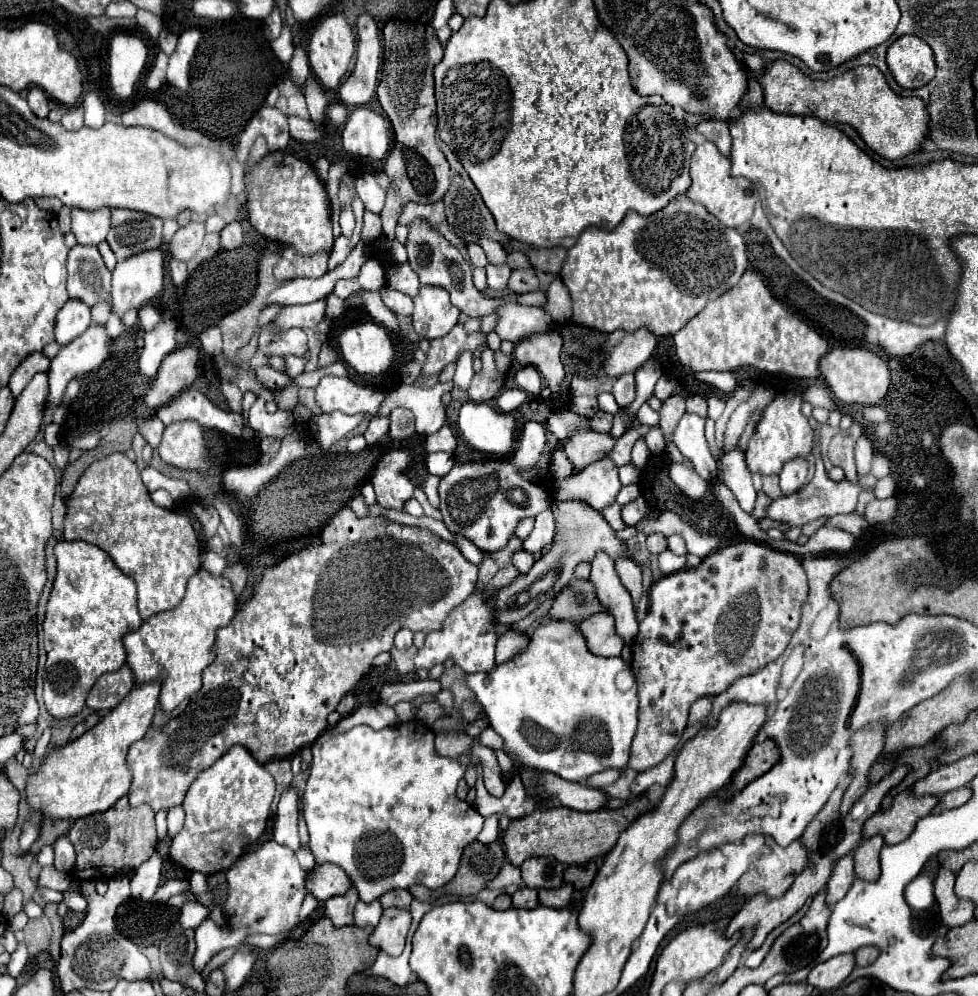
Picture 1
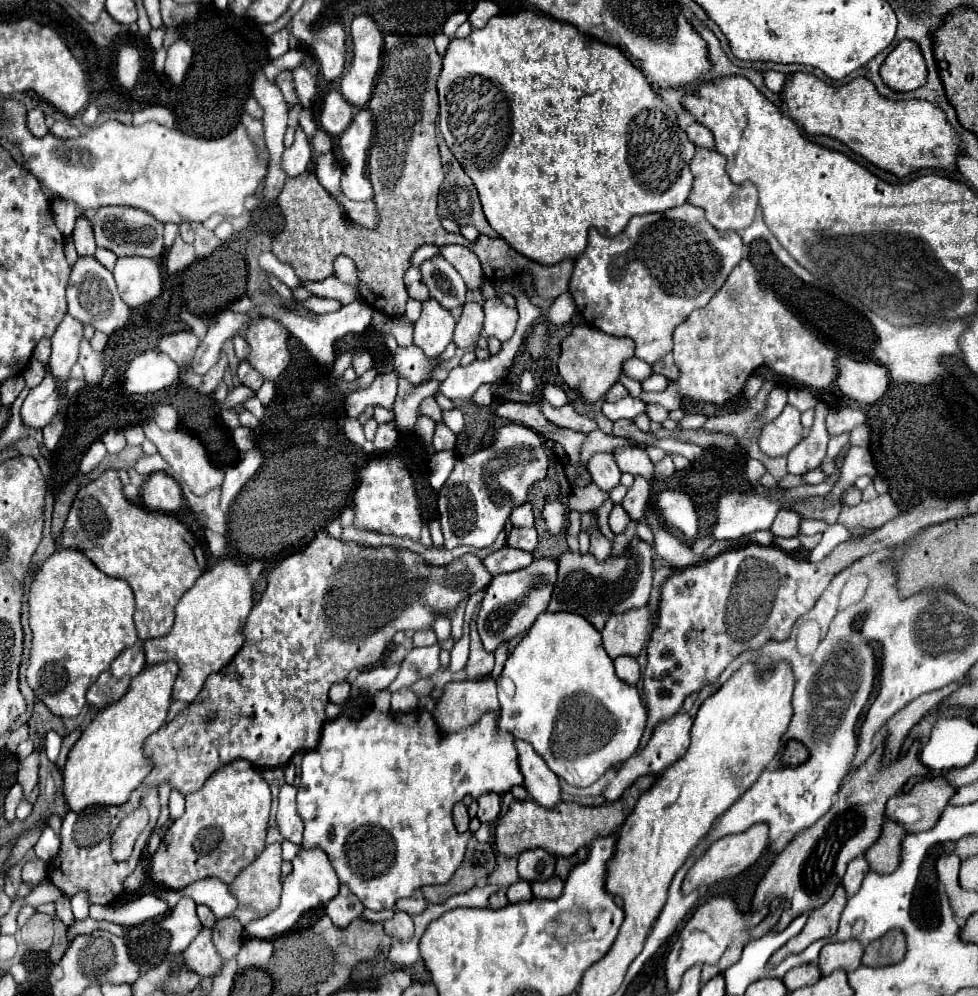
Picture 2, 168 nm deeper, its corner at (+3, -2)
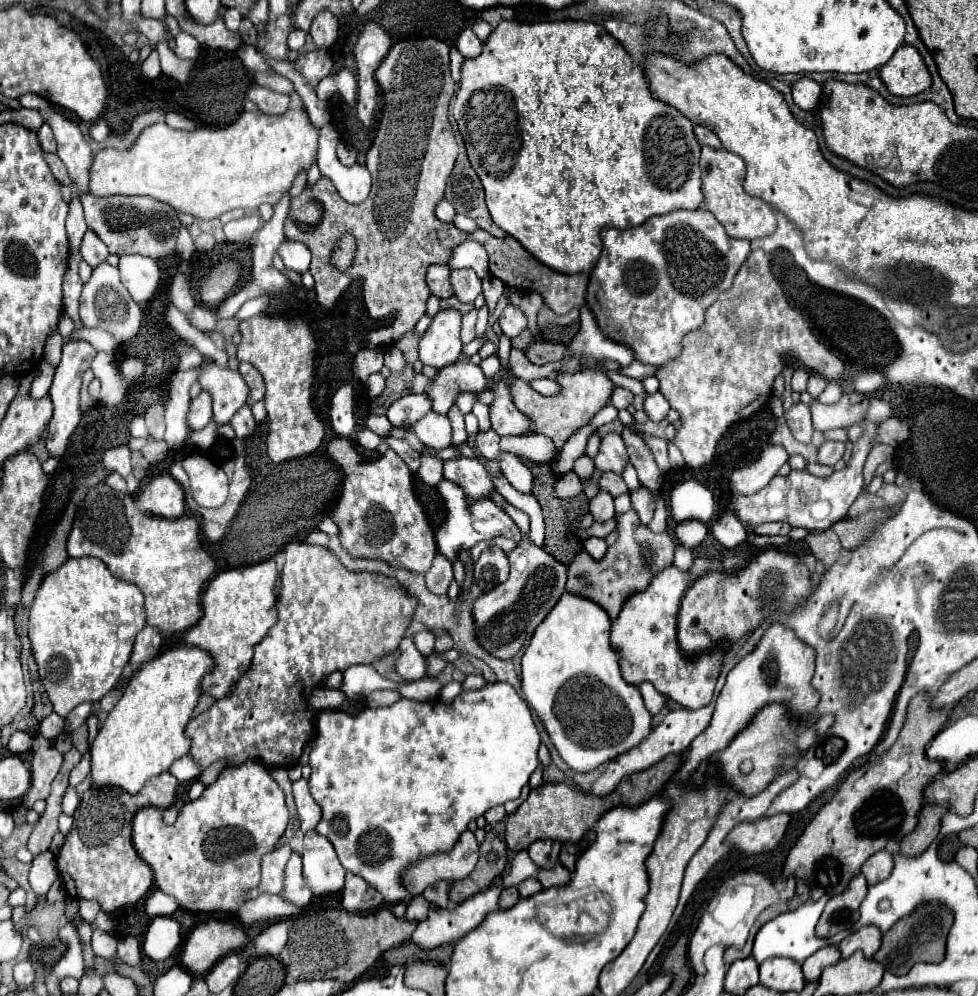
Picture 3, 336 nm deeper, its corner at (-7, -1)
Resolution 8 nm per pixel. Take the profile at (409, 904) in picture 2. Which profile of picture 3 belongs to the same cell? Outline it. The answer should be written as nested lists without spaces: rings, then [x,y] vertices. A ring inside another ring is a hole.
[[[442,880],[442,882],[436,882],[434,886],[430,886],[430,888],[424,892],[424,896],[426,896],[432,904],[436,904],[436,906],[440,906],[440,908],[446,908],[446,906],[448,906],[448,890],[450,890],[450,882]]]

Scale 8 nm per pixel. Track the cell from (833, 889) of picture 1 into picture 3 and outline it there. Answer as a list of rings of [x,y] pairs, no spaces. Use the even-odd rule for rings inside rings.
[[[882,850],[874,856],[870,856],[864,866],[862,866],[862,874],[866,876],[868,884],[876,884],[876,882],[882,882],[890,872],[892,872],[894,864],[892,864],[892,854],[888,850]]]

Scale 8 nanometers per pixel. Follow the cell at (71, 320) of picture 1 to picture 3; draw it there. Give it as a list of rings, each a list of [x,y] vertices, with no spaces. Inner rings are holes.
[[[66,342],[64,344],[64,352],[62,352],[62,362],[58,364],[58,370],[56,370],[56,376],[54,376],[54,382],[52,382],[52,388],[50,388],[50,400],[52,400],[52,406],[54,406],[54,416],[48,424],[48,436],[46,436],[46,448],[48,448],[48,454],[52,458],[62,458],[64,452],[66,452],[66,446],[68,446],[68,440],[72,436],[72,432],[76,430],[80,418],[82,418],[82,412],[80,412],[80,386],[82,386],[82,374],[90,368],[90,362],[92,358],[96,356],[96,350],[92,344],[88,342]]]

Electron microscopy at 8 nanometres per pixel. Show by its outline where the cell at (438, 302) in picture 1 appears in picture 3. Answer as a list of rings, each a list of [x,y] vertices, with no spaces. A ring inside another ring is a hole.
[[[440,310],[434,316],[418,346],[418,358],[424,366],[444,368],[460,358],[460,318],[462,314],[456,310]]]

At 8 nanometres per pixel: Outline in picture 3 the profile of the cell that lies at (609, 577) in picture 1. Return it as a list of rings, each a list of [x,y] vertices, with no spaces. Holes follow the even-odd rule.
[[[598,490],[598,494],[590,500],[590,514],[594,516],[596,522],[606,522],[610,518],[614,518],[614,498],[604,492],[604,490]]]

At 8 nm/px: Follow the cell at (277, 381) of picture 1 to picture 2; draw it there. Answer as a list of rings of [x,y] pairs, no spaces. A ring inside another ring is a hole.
[[[248,361],[240,363],[240,367],[238,367],[238,379],[242,381],[242,385],[246,385],[246,387],[250,387],[254,391],[258,391],[260,385],[264,383],[264,377]]]

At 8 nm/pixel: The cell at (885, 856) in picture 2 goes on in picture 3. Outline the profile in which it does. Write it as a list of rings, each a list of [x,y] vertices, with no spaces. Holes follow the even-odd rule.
[[[926,804],[922,808],[922,812],[920,812],[918,826],[902,840],[902,852],[906,856],[922,854],[922,850],[926,850],[926,846],[930,846],[930,842],[938,836],[940,822],[942,822],[942,816],[946,812],[948,812],[946,806],[930,806],[930,804]]]

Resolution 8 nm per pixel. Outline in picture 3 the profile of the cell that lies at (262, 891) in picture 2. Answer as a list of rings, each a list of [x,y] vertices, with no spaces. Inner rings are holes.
[[[282,844],[262,858],[262,880],[260,880],[260,886],[258,886],[260,892],[278,894],[282,890],[284,866],[286,866],[290,854],[292,854],[290,846]]]

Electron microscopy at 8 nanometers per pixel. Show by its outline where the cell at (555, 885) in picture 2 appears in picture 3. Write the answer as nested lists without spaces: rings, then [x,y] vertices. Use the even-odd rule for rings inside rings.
[[[558,864],[558,866],[550,868],[550,870],[540,870],[540,872],[538,872],[538,880],[540,880],[540,884],[542,884],[544,888],[564,886],[564,884],[568,884],[568,880],[570,880],[570,872],[568,872],[562,864]]]

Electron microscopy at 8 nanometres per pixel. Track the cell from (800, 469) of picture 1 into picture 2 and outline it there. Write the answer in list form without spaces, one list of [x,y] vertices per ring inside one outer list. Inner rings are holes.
[[[818,401],[818,405],[814,407],[814,425],[808,433],[808,437],[804,437],[800,441],[800,445],[796,445],[790,453],[788,453],[788,473],[792,475],[804,475],[808,473],[808,469],[816,469],[822,459],[826,457],[826,443],[828,443],[828,429],[826,429],[826,415],[828,415],[828,407]]]

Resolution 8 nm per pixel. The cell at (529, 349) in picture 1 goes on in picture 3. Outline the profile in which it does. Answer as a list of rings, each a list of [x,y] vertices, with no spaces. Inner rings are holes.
[[[584,370],[584,372],[558,372],[556,382],[560,386],[560,392],[556,396],[540,396],[534,392],[524,380],[514,380],[510,386],[510,394],[514,398],[514,404],[522,414],[526,414],[532,422],[532,432],[534,434],[544,434],[554,442],[554,448],[560,450],[564,442],[582,426],[586,426],[594,414],[598,414],[606,404],[612,394],[612,380],[598,372],[598,370]]]

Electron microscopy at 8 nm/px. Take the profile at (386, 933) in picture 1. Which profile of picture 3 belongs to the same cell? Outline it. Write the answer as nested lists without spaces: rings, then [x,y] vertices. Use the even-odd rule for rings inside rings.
[[[416,896],[416,898],[412,898],[410,904],[408,904],[406,918],[408,918],[408,920],[418,920],[418,922],[422,922],[422,920],[426,920],[428,910],[430,910],[430,902],[428,902],[424,896]]]

